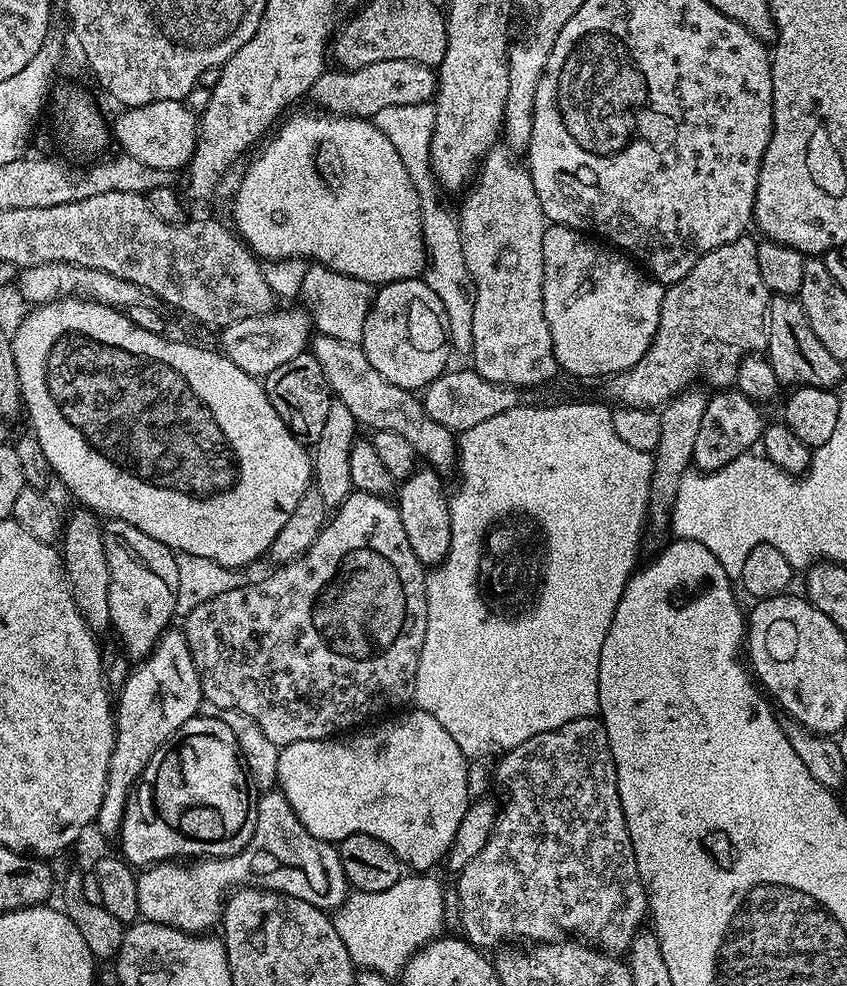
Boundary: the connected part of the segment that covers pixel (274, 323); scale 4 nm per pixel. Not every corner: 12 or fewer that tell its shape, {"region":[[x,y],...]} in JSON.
{"region":[[303,307],[219,329],[219,351],[238,370],[268,376],[306,351]]}

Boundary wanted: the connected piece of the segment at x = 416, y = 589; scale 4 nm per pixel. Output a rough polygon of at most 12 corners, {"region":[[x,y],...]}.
{"region":[[353,490],[183,617],[208,704],[281,746],[416,695],[426,568]]}

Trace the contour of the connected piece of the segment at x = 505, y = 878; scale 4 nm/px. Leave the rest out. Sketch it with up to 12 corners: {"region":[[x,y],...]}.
{"region":[[596,716],[494,764],[458,873],[495,949],[556,928],[623,949],[648,893]]}

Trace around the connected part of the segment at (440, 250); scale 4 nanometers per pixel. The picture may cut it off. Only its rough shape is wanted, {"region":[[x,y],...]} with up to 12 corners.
{"region":[[386,106],[374,123],[420,195],[422,279],[451,347],[472,350],[476,287],[455,211],[440,204],[435,107]]}

